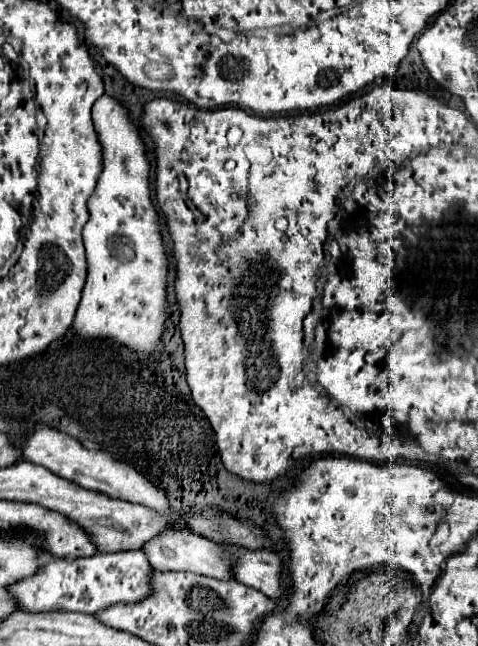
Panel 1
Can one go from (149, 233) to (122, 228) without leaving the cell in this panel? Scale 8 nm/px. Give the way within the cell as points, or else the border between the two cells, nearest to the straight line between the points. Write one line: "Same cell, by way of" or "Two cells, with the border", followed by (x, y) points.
Same cell, by way of (137, 233)

